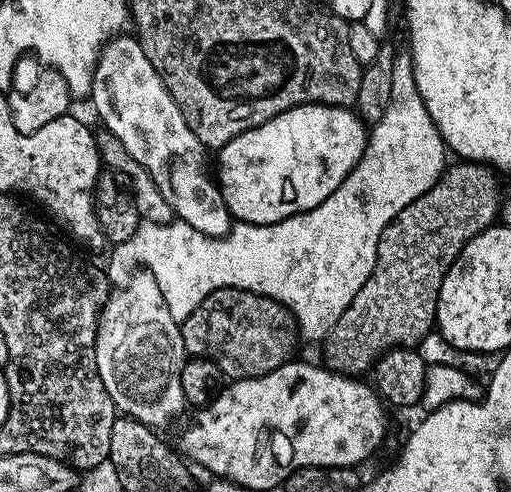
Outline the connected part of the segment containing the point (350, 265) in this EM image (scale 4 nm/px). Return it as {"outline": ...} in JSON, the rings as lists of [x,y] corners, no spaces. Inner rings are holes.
{"outline":[[[395,83],[392,87],[392,103],[388,103],[384,115],[369,130],[366,149],[357,167],[344,179],[344,183],[340,183],[340,187],[336,187],[336,191],[332,191],[332,195],[328,195],[328,199],[324,199],[324,203],[307,213],[294,213],[280,223],[231,224],[230,232],[224,237],[209,237],[196,231],[196,227],[188,222],[177,219],[170,224],[139,224],[138,230],[128,240],[113,246],[113,280],[125,282],[139,267],[151,273],[160,287],[160,295],[164,295],[164,303],[168,303],[168,311],[172,311],[172,319],[179,323],[186,321],[188,315],[192,315],[192,311],[196,311],[196,307],[200,307],[200,303],[212,291],[247,289],[271,297],[293,313],[303,342],[321,342],[329,338],[332,327],[336,327],[336,319],[344,315],[348,303],[356,299],[356,291],[364,287],[368,275],[374,270],[374,259],[378,255],[384,227],[396,214],[404,211],[408,203],[427,193],[437,183],[447,168],[446,157],[447,147],[436,123],[432,123],[428,115],[428,107],[424,107],[424,99],[420,99],[420,91],[412,83]]]}

